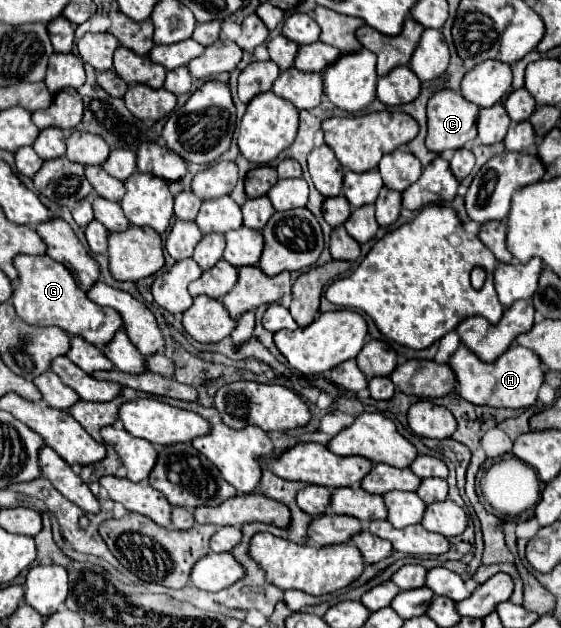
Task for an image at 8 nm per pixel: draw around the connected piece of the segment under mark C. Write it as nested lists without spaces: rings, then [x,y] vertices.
[[[441,90],[437,94],[433,94],[427,102],[427,138],[425,138],[425,146],[431,152],[441,154],[443,150],[459,150],[463,148],[469,140],[473,140],[477,136],[477,120],[479,108],[471,102],[467,102],[461,92],[451,92],[451,90]]]

